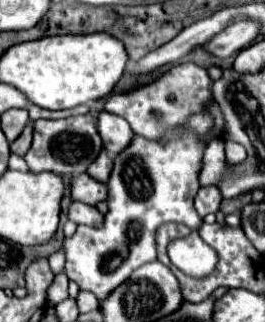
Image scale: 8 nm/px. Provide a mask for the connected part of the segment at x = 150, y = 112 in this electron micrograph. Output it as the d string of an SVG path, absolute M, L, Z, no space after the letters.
M179 62L173 64L171 70L161 74L159 78L151 80L145 86L131 88L127 92L111 92L109 100L105 102L105 110L125 118L135 134L141 134L145 138L161 138L163 132L171 126L183 124L189 114L195 114L197 110L209 110L215 116L215 134L211 138L217 138L223 128L223 116L219 106L215 104L211 96L211 78L205 68L191 64L191 62Z

